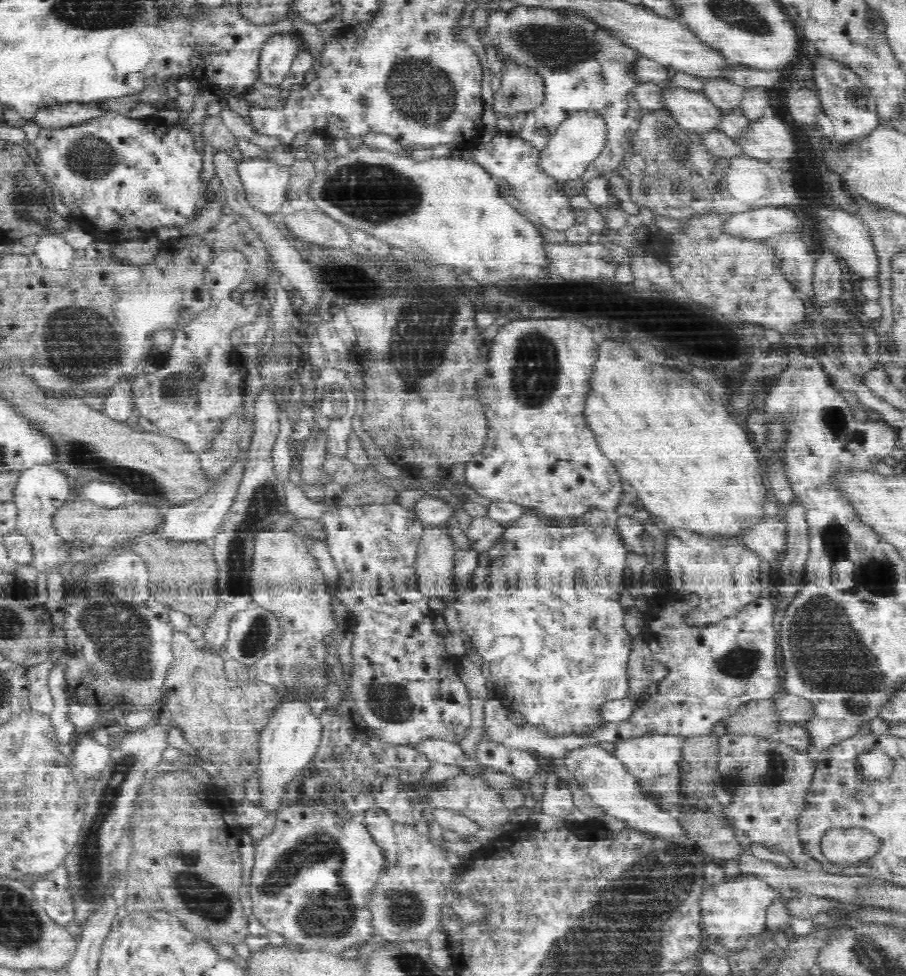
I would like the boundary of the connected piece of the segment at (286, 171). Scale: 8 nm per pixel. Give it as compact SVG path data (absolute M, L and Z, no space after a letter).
M239 158L238 168L248 201L273 215L289 209L292 170L267 158Z

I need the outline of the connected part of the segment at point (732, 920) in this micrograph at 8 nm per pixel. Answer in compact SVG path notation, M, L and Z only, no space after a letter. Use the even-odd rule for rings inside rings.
M732 874L732 880L726 878L724 882L717 885L705 886L702 894L702 916L703 927L709 935L709 940L714 936L720 944L726 944L727 948L745 948L744 944L749 942L746 936L760 933L762 928L766 928L766 910L772 904L774 898L780 894L775 888L769 886L764 878L758 876L742 876L742 874Z

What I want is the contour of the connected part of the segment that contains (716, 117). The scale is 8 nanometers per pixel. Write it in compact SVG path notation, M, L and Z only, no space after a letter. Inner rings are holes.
M690 89L666 90L666 108L686 132L708 136L716 130L724 120L725 112L701 91Z

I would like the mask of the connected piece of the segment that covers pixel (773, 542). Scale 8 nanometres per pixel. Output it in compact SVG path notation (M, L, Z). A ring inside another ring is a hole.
M769 516L754 528L750 528L742 537L746 541L746 547L756 551L762 561L770 563L786 551L787 522L782 522L778 516Z

